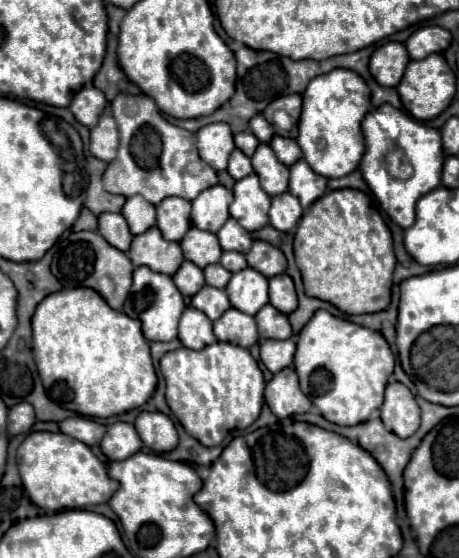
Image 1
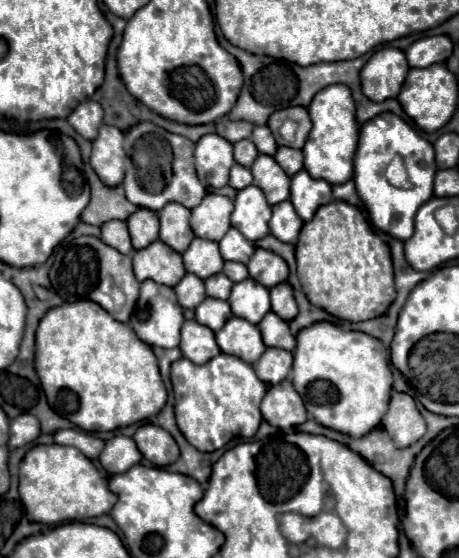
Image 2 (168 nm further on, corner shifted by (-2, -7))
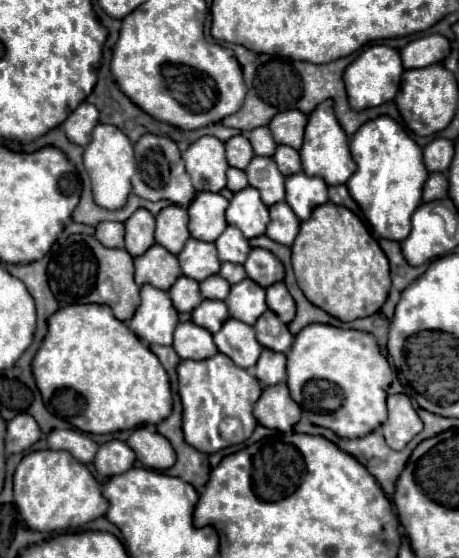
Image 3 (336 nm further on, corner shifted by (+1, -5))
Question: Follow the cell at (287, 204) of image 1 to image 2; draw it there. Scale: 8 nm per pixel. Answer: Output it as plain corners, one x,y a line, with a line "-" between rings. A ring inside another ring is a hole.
284,200
276,206
272,206
272,220
270,220
270,234
276,236
280,242
288,242
294,244
300,228
302,228
302,220
296,214
296,210
292,208
290,200

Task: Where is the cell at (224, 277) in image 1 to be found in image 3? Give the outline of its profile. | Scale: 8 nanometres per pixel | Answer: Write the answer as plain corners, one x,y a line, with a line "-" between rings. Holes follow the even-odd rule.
213,274
201,282
201,296
211,300
225,300
229,294
229,288
231,284
225,278
221,278
219,274

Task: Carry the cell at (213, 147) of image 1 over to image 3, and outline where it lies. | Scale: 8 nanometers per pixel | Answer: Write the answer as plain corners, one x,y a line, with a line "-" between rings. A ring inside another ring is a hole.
201,136
183,152
183,160
197,192
219,192
225,186
229,164
225,160
225,144
219,138

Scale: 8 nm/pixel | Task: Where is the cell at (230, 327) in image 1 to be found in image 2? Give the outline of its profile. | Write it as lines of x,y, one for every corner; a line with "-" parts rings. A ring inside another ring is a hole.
236,316
230,318
220,332
216,332
216,342
224,354
236,356
248,364
254,364
266,350
260,338
260,330

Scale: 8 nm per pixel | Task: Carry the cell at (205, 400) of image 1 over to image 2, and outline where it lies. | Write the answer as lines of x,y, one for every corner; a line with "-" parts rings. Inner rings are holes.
218,354
210,362
196,366
188,358
180,358
172,364
170,380
174,386
178,428
196,450
214,452
234,437
252,438
256,434
262,422
260,402
264,398
266,384
244,360

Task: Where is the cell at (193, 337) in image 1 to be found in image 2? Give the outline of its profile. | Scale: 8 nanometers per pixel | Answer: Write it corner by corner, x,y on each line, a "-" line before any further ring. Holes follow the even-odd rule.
186,320
180,338
180,350
184,358
192,360
194,364
206,364
212,356
220,354
220,348
214,340
214,332
196,324
196,320

